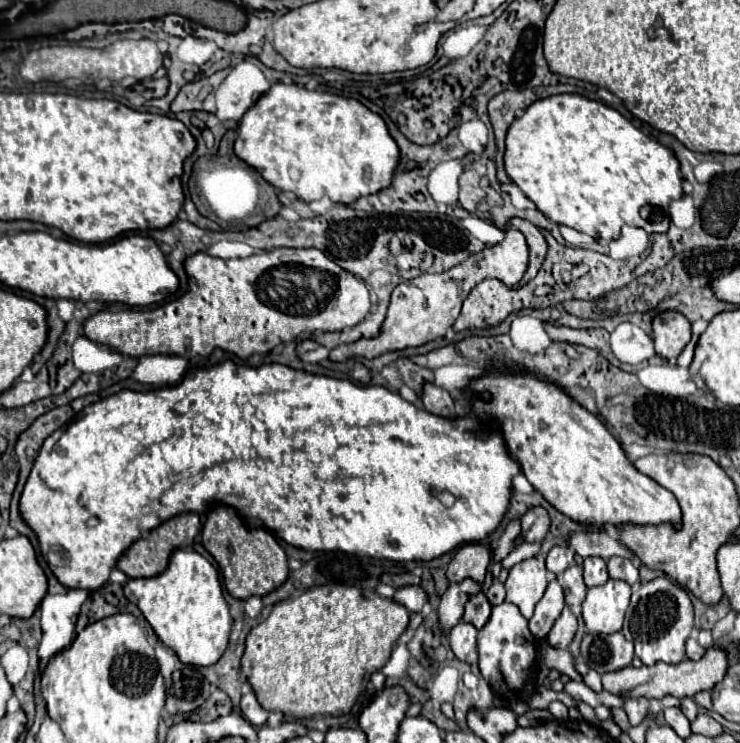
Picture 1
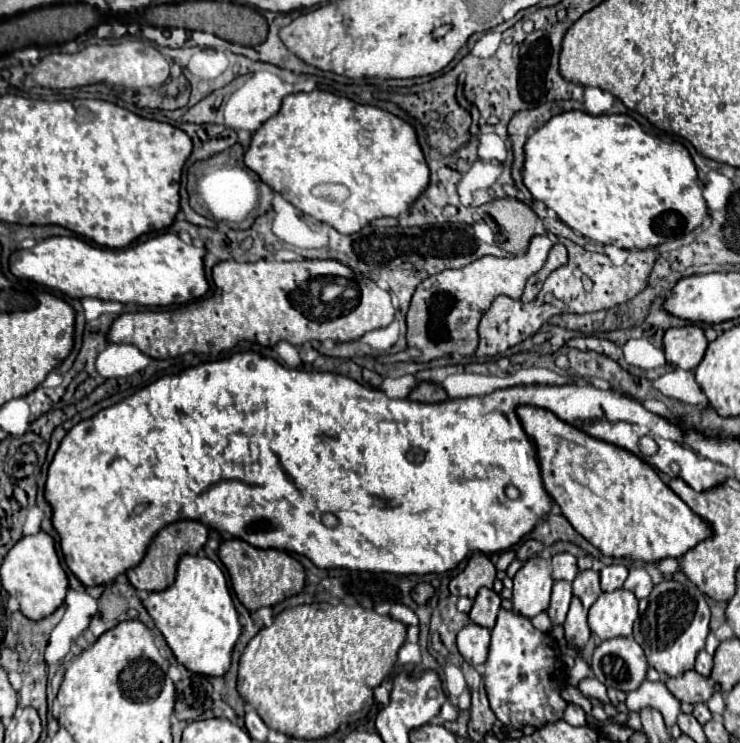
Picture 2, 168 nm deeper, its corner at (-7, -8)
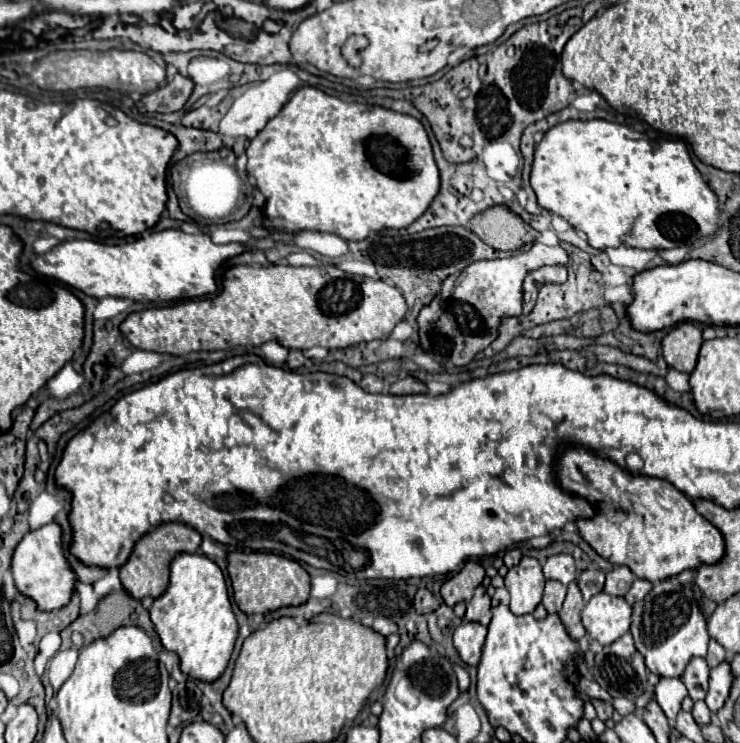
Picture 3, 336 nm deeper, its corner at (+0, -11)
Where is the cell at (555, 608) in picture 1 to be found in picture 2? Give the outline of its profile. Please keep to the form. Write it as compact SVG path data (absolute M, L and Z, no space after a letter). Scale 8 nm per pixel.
M555 581L553 583L553 595L551 595L551 605L549 605L549 617L551 623L557 627L565 621L567 609L569 609L569 601L571 601L571 583L567 581Z

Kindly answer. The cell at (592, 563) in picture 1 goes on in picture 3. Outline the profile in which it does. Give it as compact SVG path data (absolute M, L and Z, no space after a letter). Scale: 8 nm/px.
M616 566L606 574L604 592L610 596L624 596L624 592L628 592L628 588L632 586L632 580L634 574L626 566Z

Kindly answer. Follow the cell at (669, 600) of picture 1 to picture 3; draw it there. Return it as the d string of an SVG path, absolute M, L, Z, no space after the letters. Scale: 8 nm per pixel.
M674 578L658 582L640 602L632 606L630 634L636 650L644 656L648 670L668 678L680 678L692 656L706 656L710 640L706 618L692 592L692 584L680 584Z

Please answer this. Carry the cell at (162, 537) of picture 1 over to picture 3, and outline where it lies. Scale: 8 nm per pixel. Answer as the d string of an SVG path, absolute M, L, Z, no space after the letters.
M166 522L156 526L152 532L144 534L138 542L136 548L132 550L132 556L128 558L128 562L120 568L120 580L122 586L136 598L142 600L146 596L150 598L158 598L160 594L164 594L166 586L168 586L168 574L170 574L170 562L176 554L186 552L186 554L194 554L200 548L200 534L180 522Z

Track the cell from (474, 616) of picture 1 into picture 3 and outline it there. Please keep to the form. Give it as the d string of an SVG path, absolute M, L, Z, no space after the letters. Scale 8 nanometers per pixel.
M478 586L474 590L474 596L468 602L468 610L466 610L464 618L468 622L478 622L482 626L486 626L490 622L490 596L484 586Z

